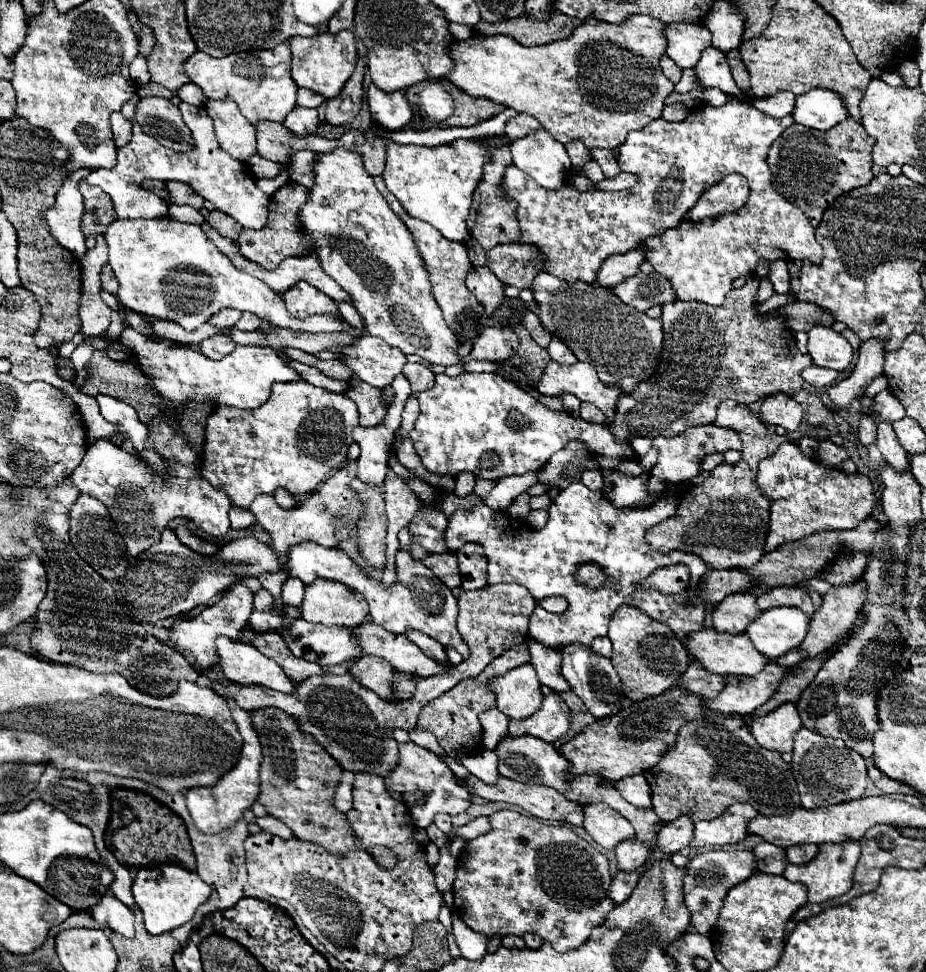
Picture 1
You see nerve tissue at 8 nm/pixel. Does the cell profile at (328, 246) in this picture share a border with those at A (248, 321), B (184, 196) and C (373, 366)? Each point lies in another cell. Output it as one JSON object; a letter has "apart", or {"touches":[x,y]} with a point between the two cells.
{"A":"apart","B":"apart","C":{"touches":[385,341]}}

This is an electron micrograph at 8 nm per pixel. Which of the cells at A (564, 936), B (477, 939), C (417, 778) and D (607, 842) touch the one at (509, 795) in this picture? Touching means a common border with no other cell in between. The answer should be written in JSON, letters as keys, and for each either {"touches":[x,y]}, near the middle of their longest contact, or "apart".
{"A":{"touches":[526,813]},"B":"apart","C":{"touches":[462,785]},"D":{"touches":[583,816]}}

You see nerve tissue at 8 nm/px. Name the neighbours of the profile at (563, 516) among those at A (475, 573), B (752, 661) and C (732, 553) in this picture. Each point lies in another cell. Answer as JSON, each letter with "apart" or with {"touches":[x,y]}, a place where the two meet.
{"A":{"touches":[482,552]},"B":{"touches":[692,631]},"C":{"touches":[674,549]}}

